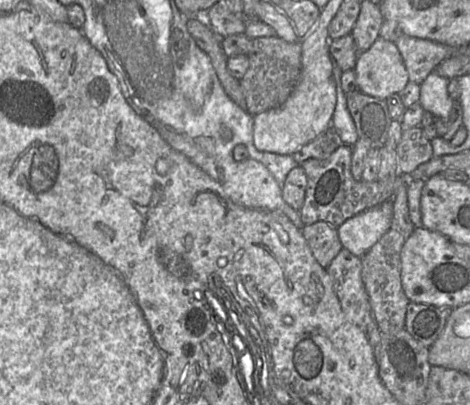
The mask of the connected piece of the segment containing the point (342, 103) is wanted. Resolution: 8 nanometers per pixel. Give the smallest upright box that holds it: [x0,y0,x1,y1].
[332,60,358,146]

